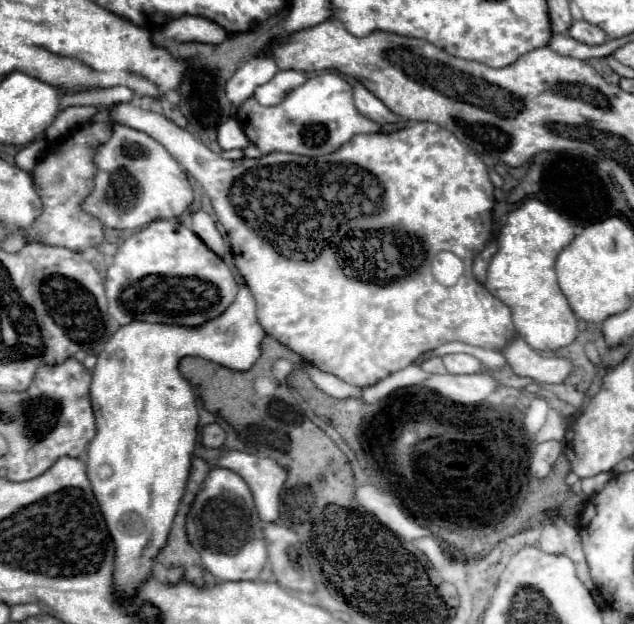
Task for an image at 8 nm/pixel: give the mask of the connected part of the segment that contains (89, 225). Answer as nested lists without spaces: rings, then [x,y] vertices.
[[[104,122],[86,124],[74,134],[70,134],[66,140],[62,140],[54,150],[50,150],[38,162],[38,166],[32,170],[32,180],[42,200],[42,214],[36,218],[36,222],[30,226],[28,232],[22,232],[26,236],[26,242],[62,246],[74,252],[84,252],[104,242],[102,222],[82,210],[82,200],[94,188],[94,176],[98,170],[94,164],[94,152],[100,144],[104,144],[110,138],[112,130],[114,124],[104,124]]]

